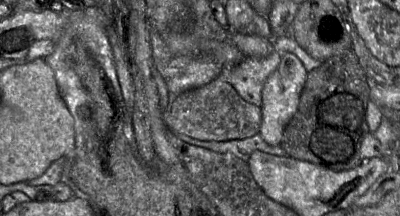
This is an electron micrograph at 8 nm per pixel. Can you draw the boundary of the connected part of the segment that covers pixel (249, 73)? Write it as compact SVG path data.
M277 50L263 58L247 57L236 67L222 69L220 77L230 83L243 100L262 107L263 87L280 59L281 53Z

